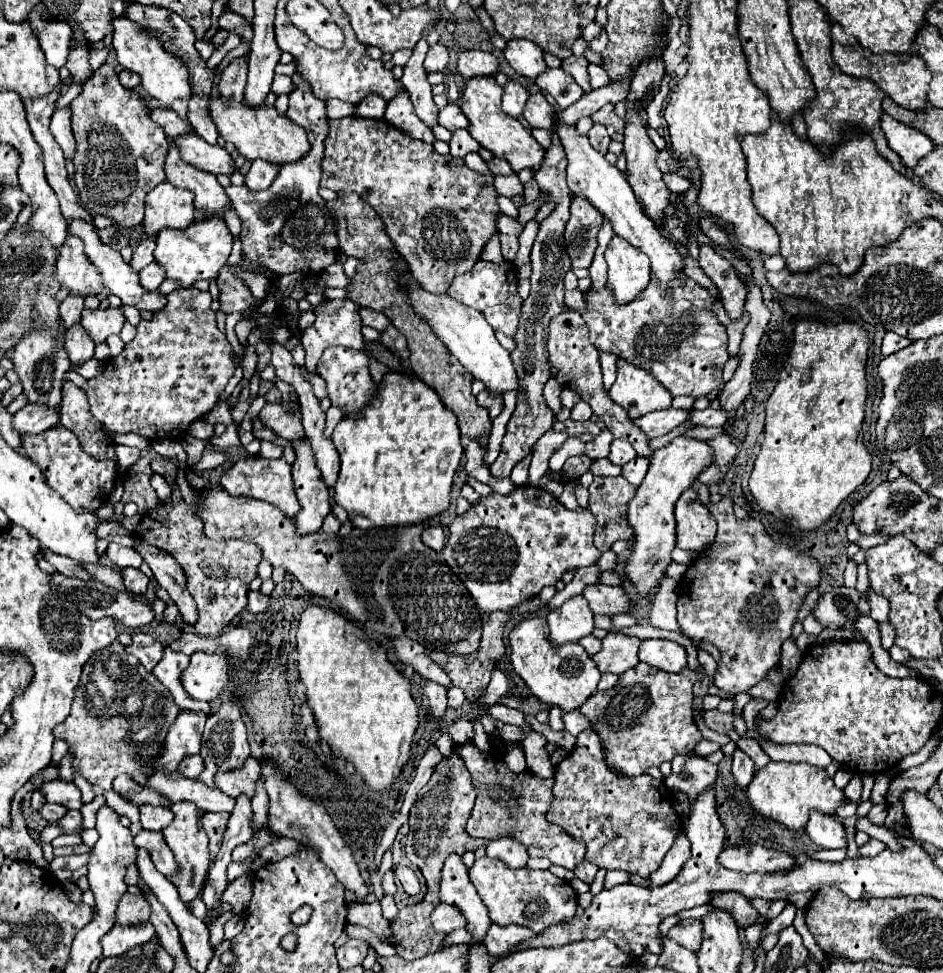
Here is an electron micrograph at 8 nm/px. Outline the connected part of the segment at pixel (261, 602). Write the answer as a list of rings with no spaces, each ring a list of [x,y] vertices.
[[[250,591],[248,593],[248,611],[260,613],[260,611],[264,611],[268,607],[268,601],[270,601],[270,597],[264,595],[262,591]]]

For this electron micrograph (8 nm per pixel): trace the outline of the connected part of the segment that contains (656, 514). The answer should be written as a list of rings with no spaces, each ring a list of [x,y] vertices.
[[[676,437],[668,445],[654,451],[650,459],[650,469],[638,487],[634,499],[628,503],[628,523],[634,527],[636,535],[632,539],[632,551],[626,565],[626,577],[634,583],[640,595],[652,595],[658,583],[666,577],[666,567],[670,565],[670,551],[676,545],[676,523],[674,505],[680,495],[692,487],[698,475],[712,465],[712,447],[706,441],[692,437]]]

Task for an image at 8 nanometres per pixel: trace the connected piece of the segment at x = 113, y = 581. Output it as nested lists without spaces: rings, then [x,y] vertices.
[[[84,565],[92,575],[94,575],[94,579],[98,579],[98,581],[102,581],[104,585],[108,585],[108,587],[114,587],[114,589],[118,589],[118,591],[122,591],[122,593],[128,593],[126,589],[124,589],[124,583],[122,583],[122,577],[120,577],[120,573],[116,573],[114,569],[110,569],[110,567],[104,567],[104,565]]]

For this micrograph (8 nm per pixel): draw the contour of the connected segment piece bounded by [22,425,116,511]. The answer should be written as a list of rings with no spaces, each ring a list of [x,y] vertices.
[[[58,425],[44,433],[22,437],[22,447],[26,449],[28,457],[38,463],[48,485],[58,491],[74,511],[98,511],[108,501],[108,495],[116,483],[116,461],[96,461],[84,453],[70,429]]]

